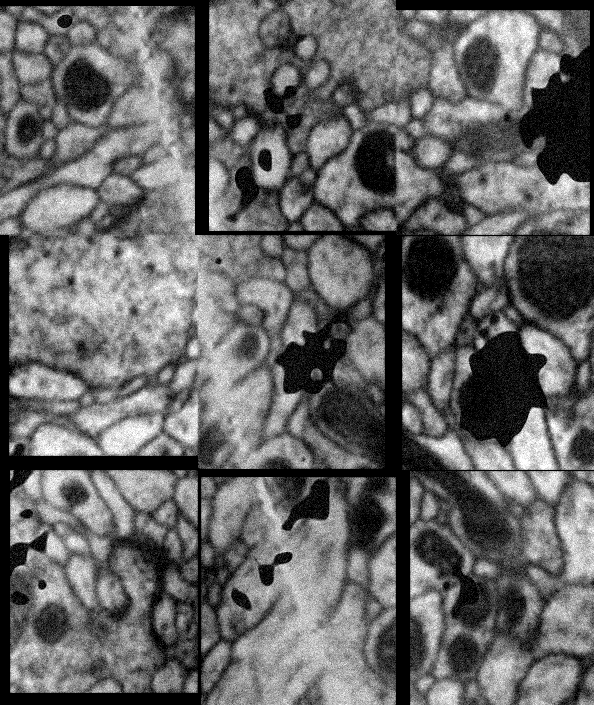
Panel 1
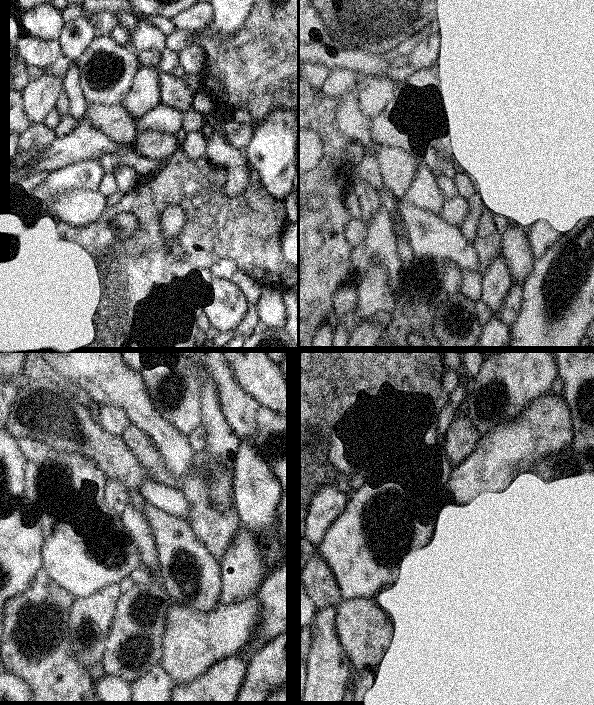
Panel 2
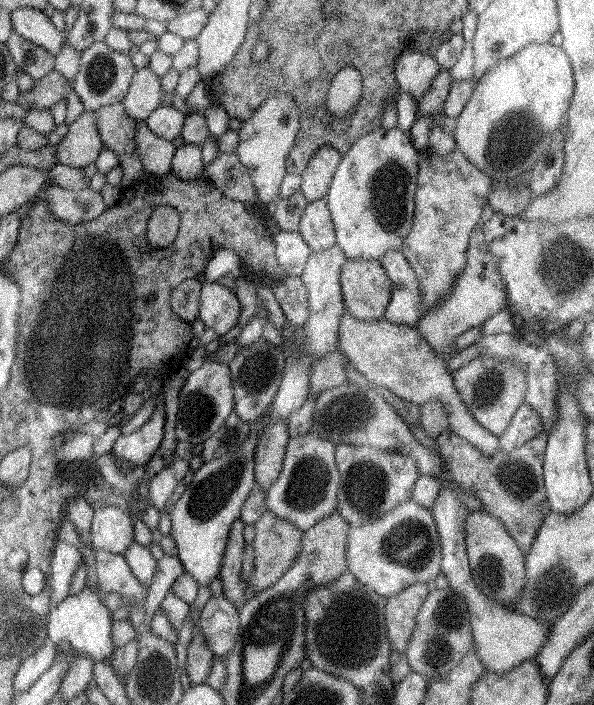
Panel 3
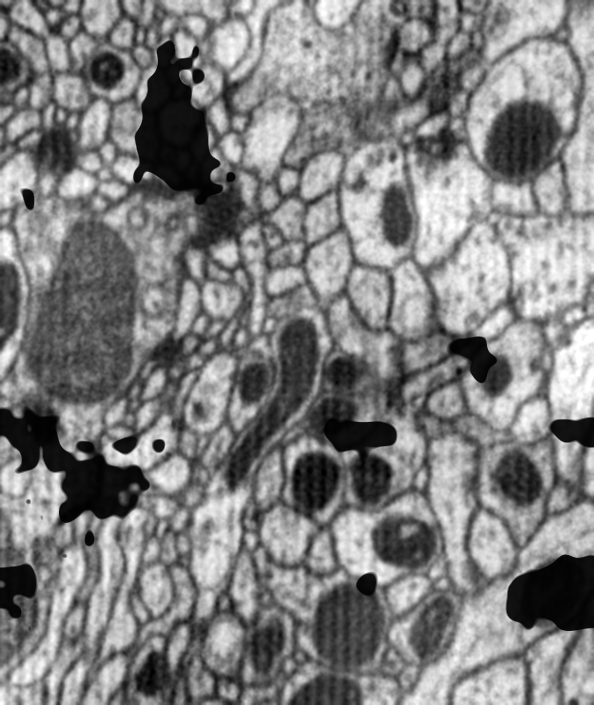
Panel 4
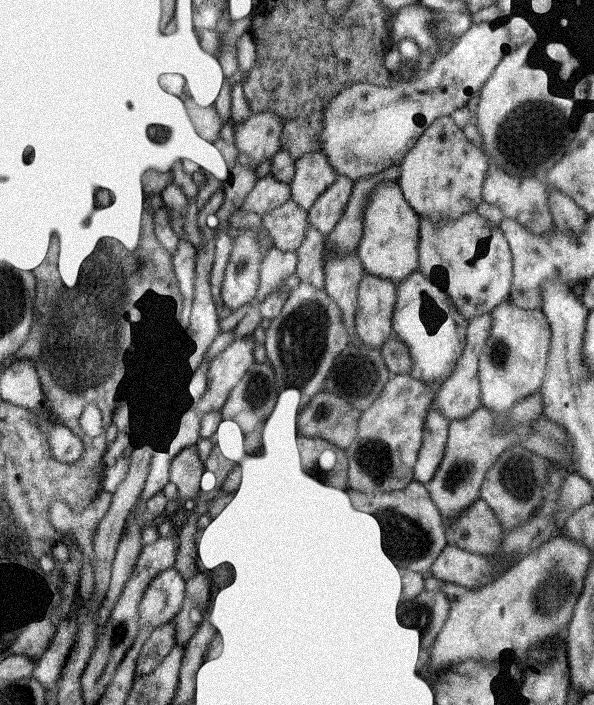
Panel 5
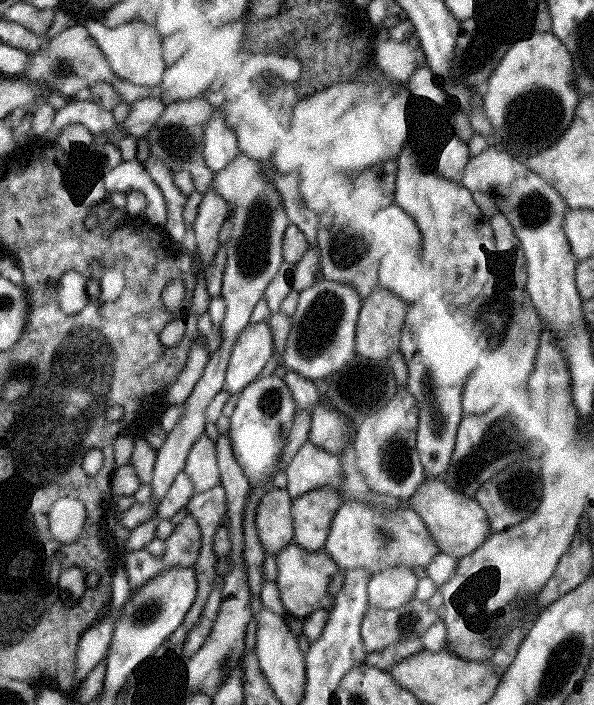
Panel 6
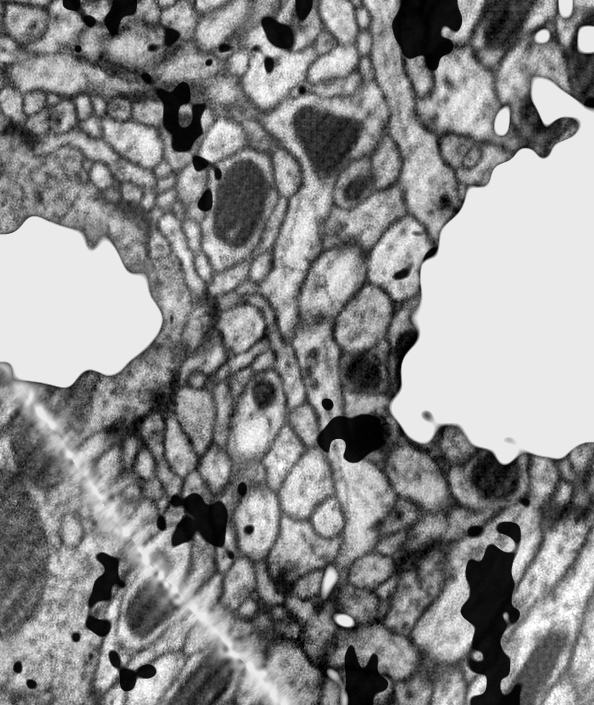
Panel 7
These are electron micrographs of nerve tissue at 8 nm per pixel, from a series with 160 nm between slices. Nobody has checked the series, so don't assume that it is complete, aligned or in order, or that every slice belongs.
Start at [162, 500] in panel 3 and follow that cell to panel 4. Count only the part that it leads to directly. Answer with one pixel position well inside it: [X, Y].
[174, 474]

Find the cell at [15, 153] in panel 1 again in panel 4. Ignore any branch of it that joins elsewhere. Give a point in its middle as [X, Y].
[71, 92]

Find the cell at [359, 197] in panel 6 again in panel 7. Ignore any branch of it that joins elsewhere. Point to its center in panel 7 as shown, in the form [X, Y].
[386, 162]

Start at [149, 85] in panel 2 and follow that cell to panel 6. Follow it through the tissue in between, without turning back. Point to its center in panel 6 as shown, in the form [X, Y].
[194, 73]

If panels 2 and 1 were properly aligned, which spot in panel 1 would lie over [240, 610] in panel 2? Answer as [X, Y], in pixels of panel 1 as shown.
[560, 609]

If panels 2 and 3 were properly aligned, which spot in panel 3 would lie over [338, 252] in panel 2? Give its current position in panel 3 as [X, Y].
[39, 612]

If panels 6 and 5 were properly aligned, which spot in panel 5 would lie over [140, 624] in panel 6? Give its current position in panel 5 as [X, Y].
[134, 617]

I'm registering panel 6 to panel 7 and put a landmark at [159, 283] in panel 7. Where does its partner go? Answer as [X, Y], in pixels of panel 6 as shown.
[172, 298]

